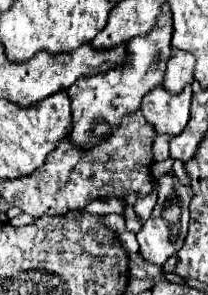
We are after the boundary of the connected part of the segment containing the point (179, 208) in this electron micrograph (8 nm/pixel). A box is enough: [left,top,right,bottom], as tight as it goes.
[136,174,192,266]

